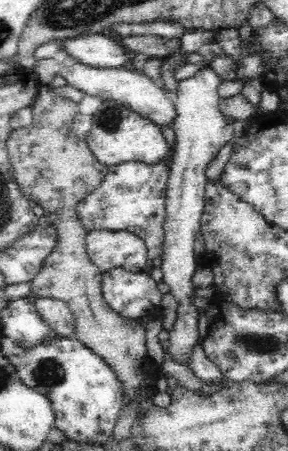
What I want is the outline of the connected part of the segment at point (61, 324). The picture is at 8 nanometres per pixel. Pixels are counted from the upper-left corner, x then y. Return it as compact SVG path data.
M44 296L33 298L33 302L51 334L67 339L75 336L77 326L74 314L66 301L52 296Z

